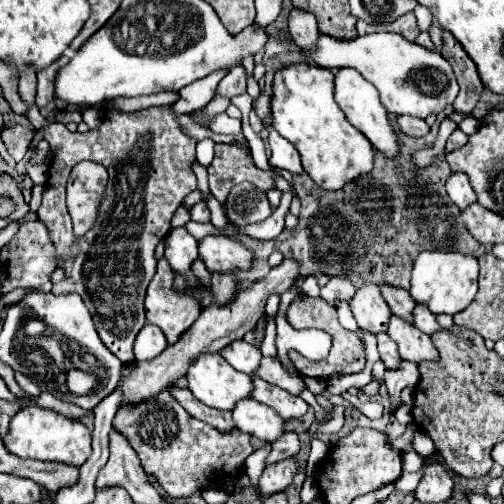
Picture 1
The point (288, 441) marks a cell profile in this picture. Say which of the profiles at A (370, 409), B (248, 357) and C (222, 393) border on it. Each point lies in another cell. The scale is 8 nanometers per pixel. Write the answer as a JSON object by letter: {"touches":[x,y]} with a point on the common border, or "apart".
{"A":"apart","B":"apart","C":"apart"}

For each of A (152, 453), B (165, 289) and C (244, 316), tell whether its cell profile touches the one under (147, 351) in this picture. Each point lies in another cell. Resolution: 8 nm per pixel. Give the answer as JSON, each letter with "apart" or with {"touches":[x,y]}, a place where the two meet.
{"A":"apart","B":{"touches":[160,329]},"C":{"touches":[153,357]}}

